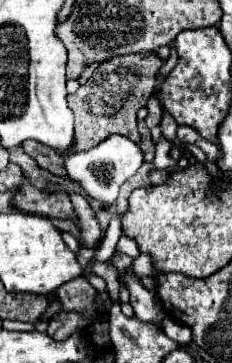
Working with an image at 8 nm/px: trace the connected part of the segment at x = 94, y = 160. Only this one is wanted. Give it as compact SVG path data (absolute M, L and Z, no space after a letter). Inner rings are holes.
M121 134L109 136L89 152L71 154L69 158L65 158L65 168L67 168L69 178L77 180L89 192L89 196L93 196L101 202L113 202L119 194L121 184L129 176L133 176L141 164L143 164L143 152L141 152L139 144Z

